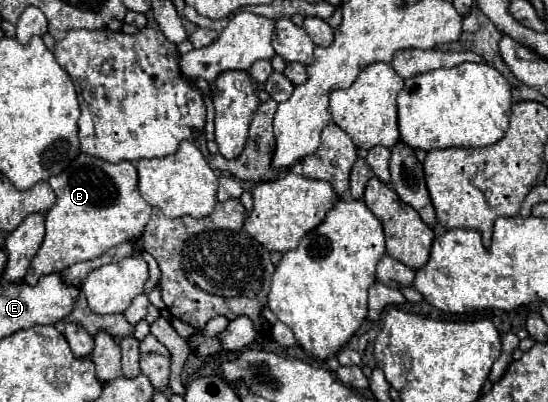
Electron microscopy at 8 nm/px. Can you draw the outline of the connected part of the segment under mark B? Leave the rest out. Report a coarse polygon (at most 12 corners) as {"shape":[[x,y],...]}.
{"shape":[[81,153],[57,201],[27,285],[143,233],[135,165]]}

